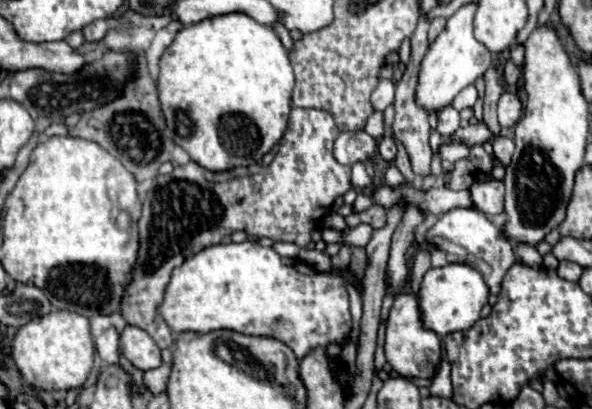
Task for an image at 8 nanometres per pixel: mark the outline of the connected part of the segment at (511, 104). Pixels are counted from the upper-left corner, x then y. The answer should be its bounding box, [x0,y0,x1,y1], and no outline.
[498,93,522,127]

